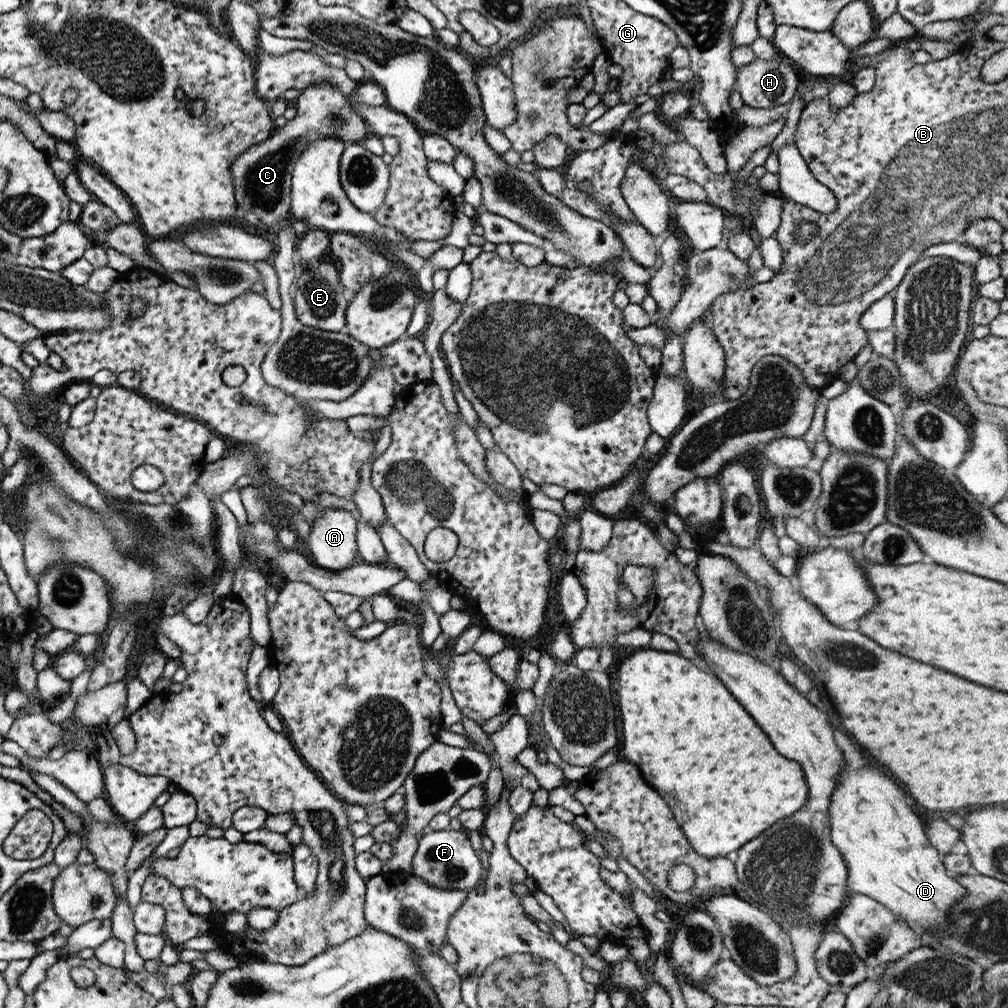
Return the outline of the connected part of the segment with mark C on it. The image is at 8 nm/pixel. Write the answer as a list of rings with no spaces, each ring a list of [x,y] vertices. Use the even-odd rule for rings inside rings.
[[[315,82],[306,86],[295,100],[294,110],[295,117],[289,120],[281,128],[274,128],[268,140],[261,142],[259,145],[245,150],[235,161],[231,162],[229,171],[233,177],[233,196],[235,199],[236,209],[239,209],[241,217],[247,223],[254,225],[255,228],[272,226],[282,219],[289,219],[288,209],[291,201],[291,173],[293,165],[298,160],[298,155],[308,142],[316,138],[337,138],[346,144],[360,143],[365,138],[371,136],[367,133],[364,120],[351,108],[347,97],[330,84],[330,82]]]

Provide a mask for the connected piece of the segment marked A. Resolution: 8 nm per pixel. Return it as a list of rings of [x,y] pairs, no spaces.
[[[321,508],[319,518],[309,526],[307,548],[316,567],[345,571],[356,554],[355,519],[343,509]]]

